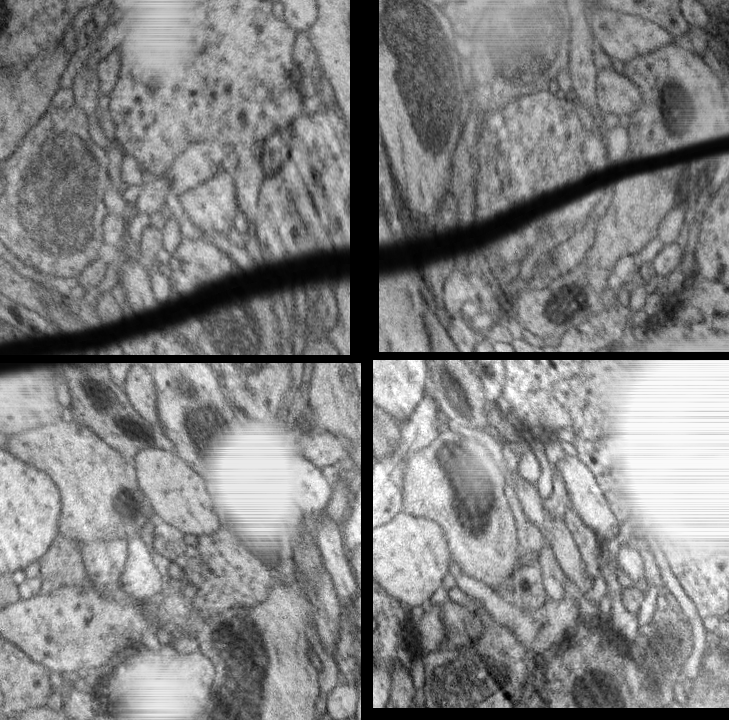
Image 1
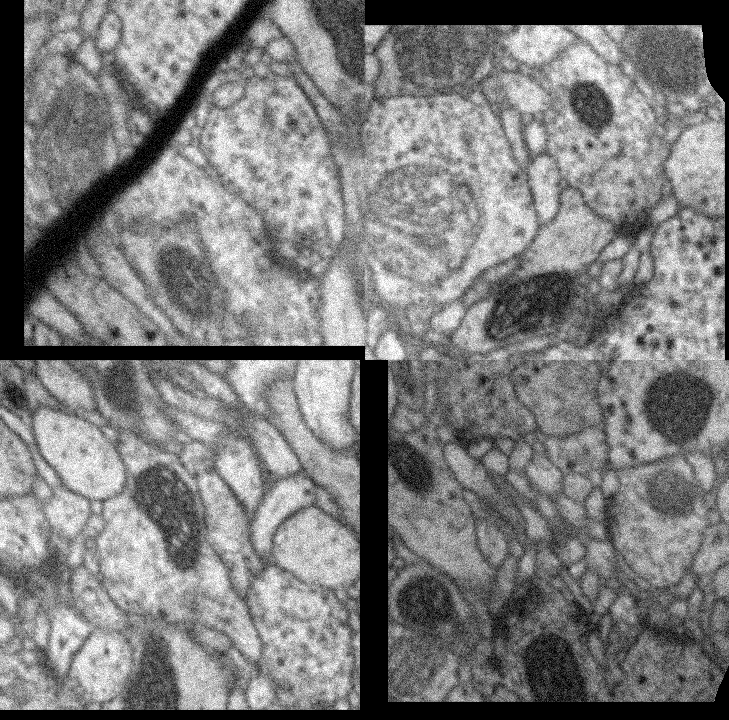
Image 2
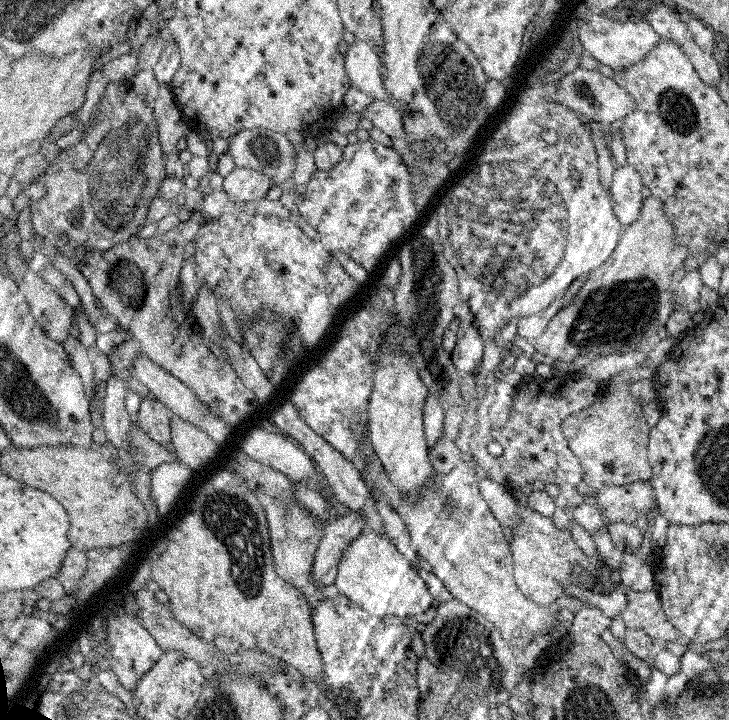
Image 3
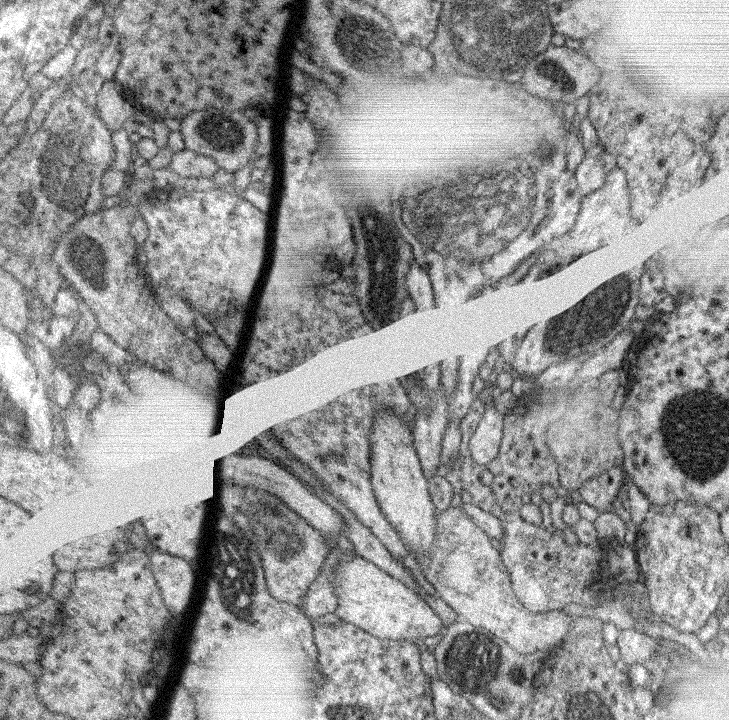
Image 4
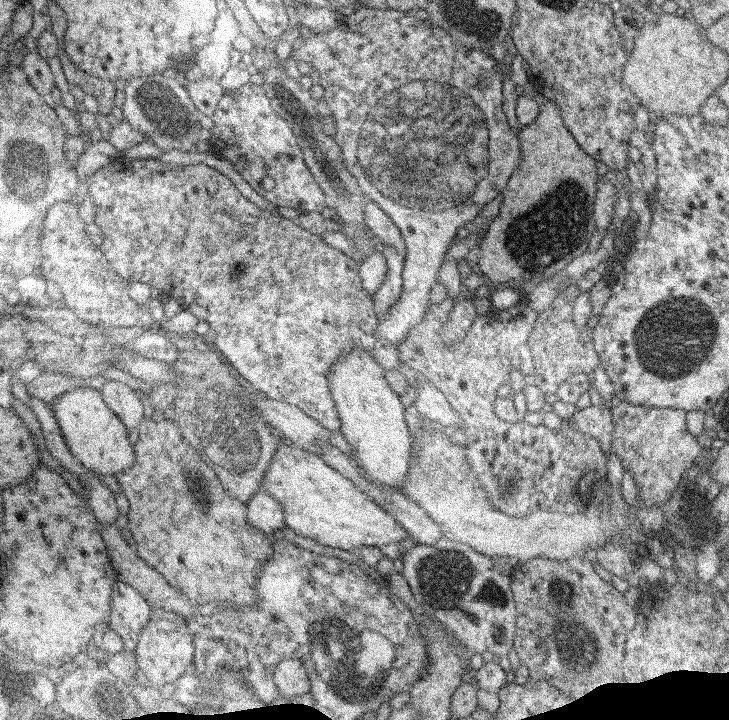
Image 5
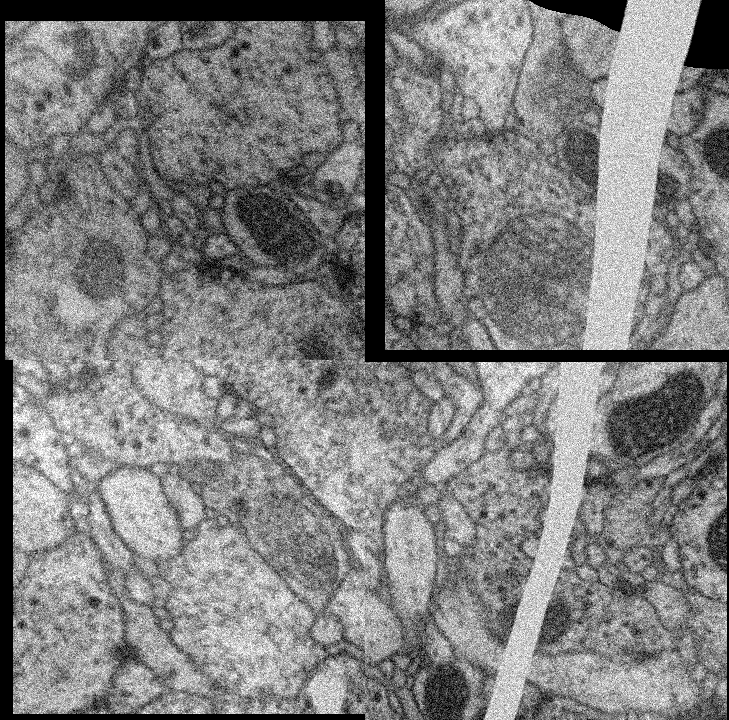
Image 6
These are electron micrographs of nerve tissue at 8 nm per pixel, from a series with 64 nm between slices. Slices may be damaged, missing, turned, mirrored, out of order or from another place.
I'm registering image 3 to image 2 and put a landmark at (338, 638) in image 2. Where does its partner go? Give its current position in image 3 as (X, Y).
(403, 670)

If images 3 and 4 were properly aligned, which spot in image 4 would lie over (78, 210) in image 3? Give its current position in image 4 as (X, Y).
(32, 192)

